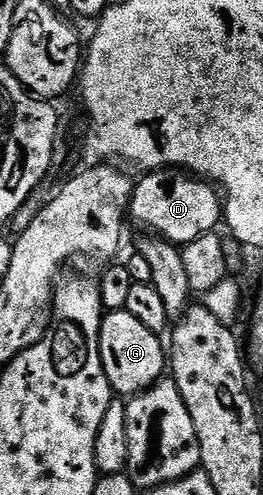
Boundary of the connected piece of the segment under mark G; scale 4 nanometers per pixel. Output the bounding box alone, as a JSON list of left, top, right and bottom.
[99,311,167,399]

